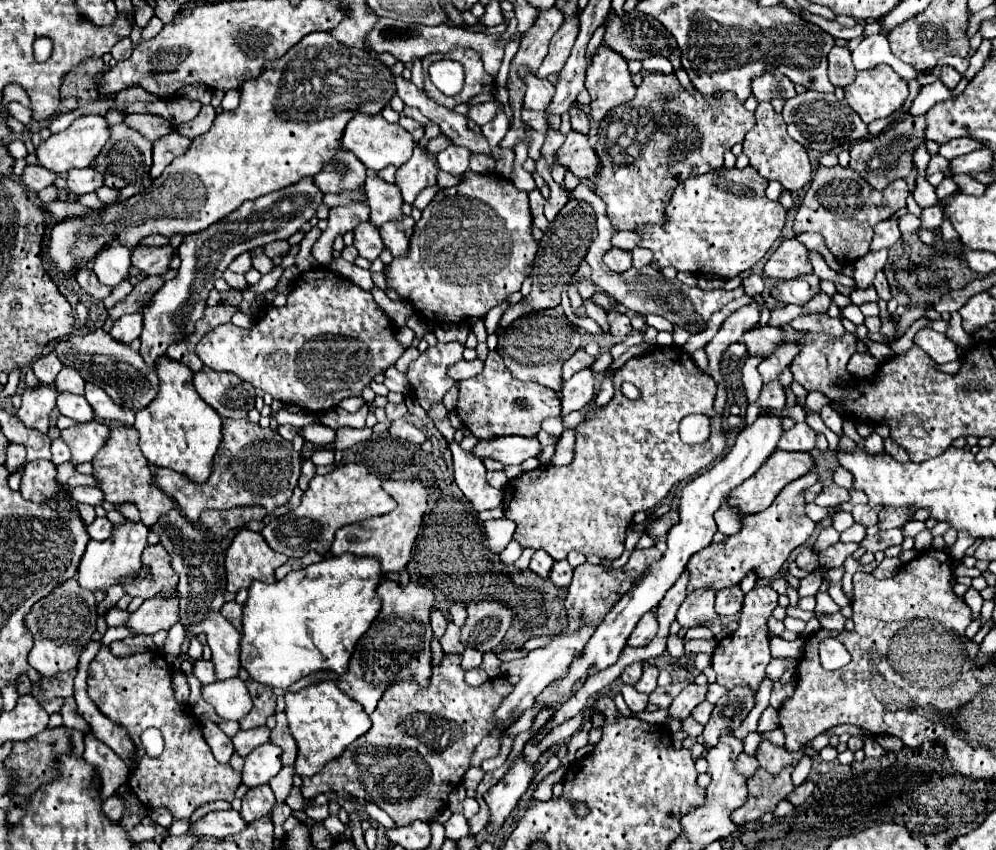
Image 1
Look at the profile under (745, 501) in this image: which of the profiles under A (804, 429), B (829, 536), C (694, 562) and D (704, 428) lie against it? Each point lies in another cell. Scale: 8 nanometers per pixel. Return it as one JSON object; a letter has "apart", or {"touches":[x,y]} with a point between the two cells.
{"A":{"touches":[794,451]},"B":"apart","C":{"touches":[776,496]},"D":"apart"}

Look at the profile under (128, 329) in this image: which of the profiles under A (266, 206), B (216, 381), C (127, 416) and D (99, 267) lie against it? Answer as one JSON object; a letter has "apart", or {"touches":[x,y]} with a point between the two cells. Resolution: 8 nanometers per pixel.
{"A":{"touches":[142,324]},"B":"apart","C":"apart","D":"apart"}

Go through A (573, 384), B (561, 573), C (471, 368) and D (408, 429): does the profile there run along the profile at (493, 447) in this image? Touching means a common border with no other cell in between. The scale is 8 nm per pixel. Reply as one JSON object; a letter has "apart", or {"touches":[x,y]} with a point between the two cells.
{"A":"apart","B":"apart","C":"apart","D":"apart"}

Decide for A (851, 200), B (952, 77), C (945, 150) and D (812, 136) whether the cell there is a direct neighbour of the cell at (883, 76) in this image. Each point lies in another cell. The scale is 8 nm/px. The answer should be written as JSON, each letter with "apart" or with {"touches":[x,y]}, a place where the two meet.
{"A":"apart","B":"apart","C":"apart","D":{"touches":[855,111]}}

